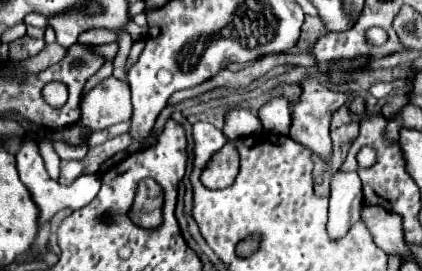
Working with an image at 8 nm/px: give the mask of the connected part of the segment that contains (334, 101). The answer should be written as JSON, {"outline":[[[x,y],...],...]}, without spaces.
{"outline":[[[306,78],[302,84],[302,94],[300,94],[300,100],[294,104],[292,108],[292,124],[290,124],[290,138],[312,148],[316,154],[320,154],[322,158],[330,158],[330,152],[332,152],[332,142],[330,142],[330,134],[328,134],[328,128],[330,128],[330,120],[332,120],[332,114],[344,106],[350,98],[350,92],[334,92],[334,90],[328,90],[326,86],[322,86],[316,78]]]}

